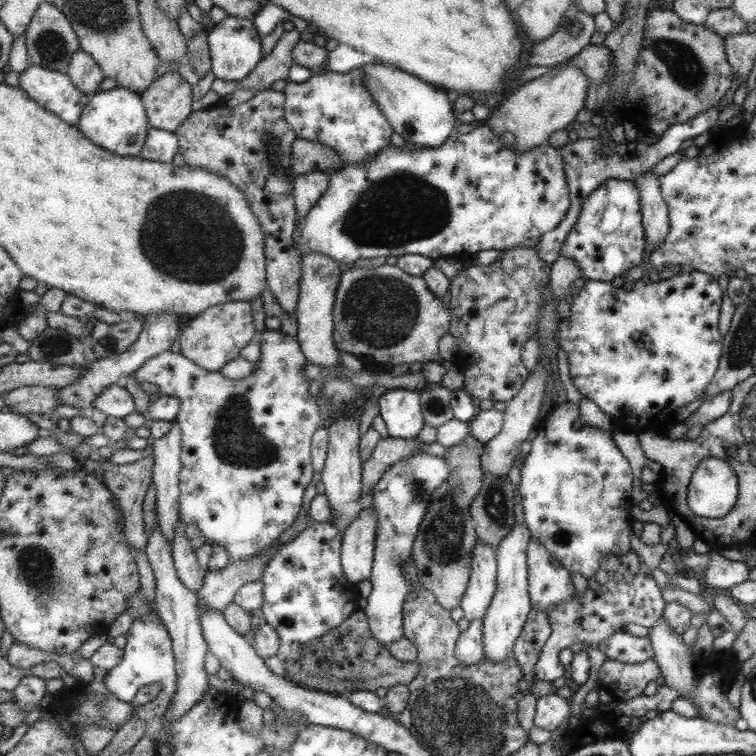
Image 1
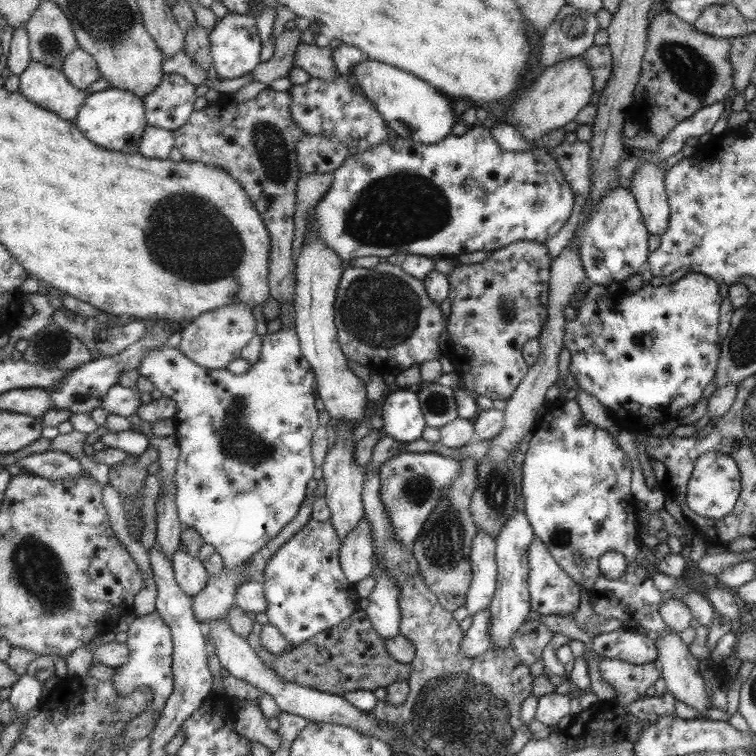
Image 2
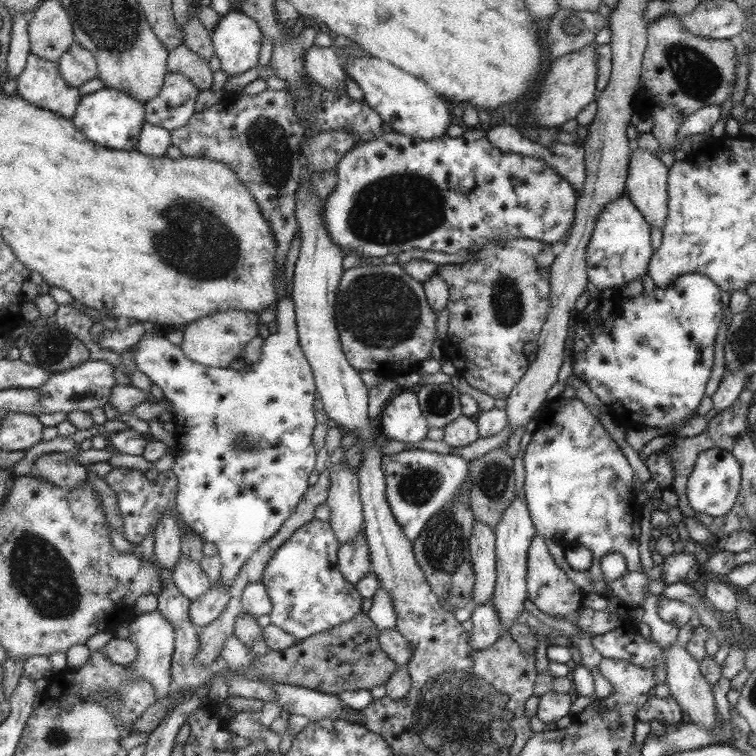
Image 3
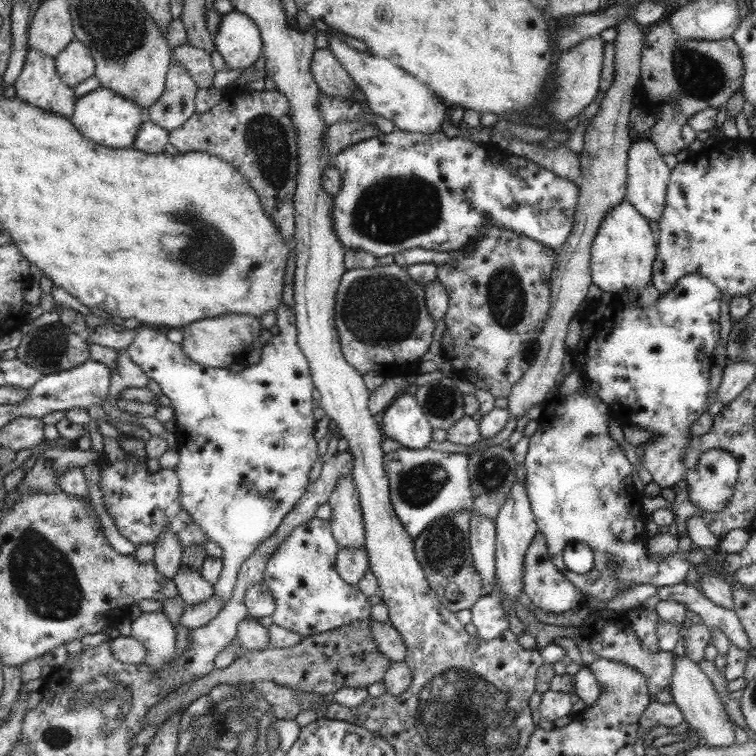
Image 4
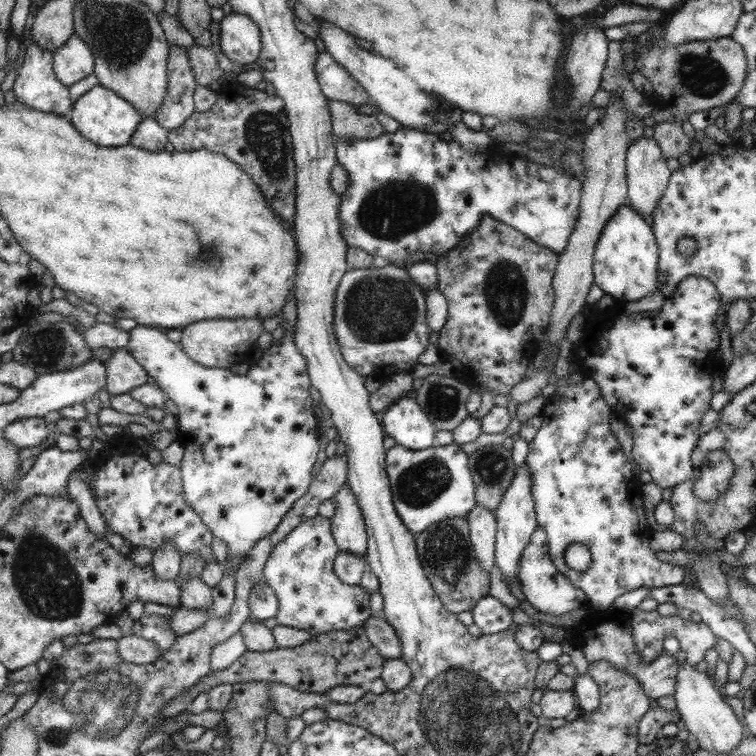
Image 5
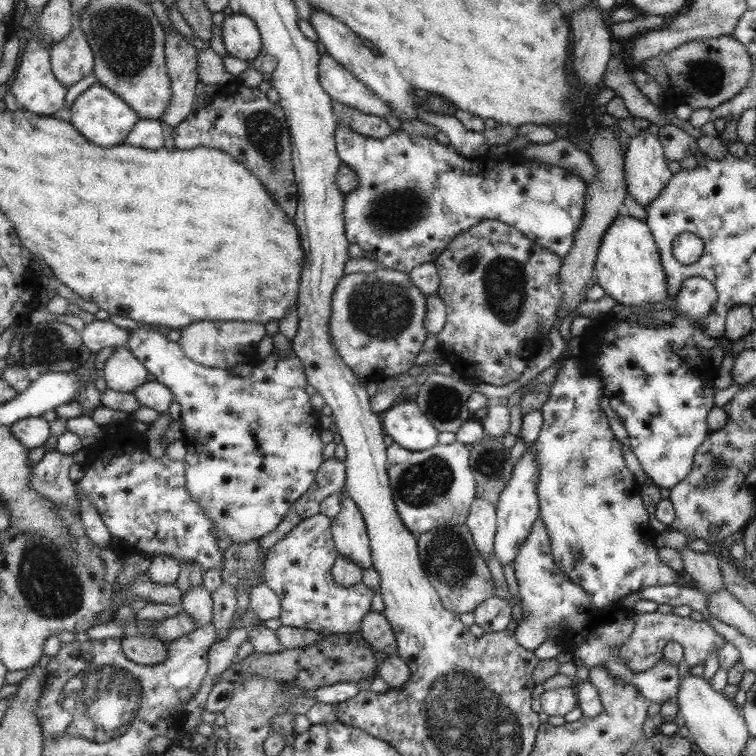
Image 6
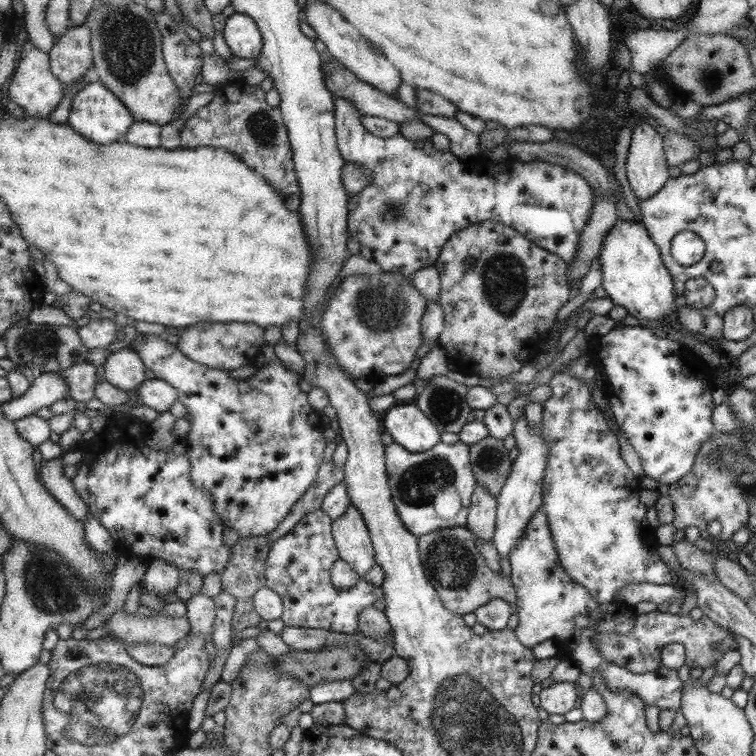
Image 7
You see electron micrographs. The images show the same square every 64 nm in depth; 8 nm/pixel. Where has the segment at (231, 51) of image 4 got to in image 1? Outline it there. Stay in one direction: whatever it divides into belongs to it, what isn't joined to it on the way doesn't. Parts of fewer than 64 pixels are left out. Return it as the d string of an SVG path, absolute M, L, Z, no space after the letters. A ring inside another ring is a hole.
M226 16L217 23L207 34L208 51L210 56L210 71L219 80L239 81L253 70L262 59L260 39L254 30L252 19Z

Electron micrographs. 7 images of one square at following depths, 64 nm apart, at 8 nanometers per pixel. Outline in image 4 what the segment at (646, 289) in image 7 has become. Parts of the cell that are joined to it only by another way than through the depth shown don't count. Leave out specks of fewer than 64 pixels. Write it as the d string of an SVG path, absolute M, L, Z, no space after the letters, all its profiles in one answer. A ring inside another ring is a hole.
M625 199L610 208L599 223L598 232L590 246L590 277L591 282L602 292L610 292L614 296L623 290L640 293L651 284L657 245L647 223L646 217Z

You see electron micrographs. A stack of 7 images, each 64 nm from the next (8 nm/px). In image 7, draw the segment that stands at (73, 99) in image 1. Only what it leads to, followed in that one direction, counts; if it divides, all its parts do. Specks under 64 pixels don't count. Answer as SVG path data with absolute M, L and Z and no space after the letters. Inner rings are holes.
M30 41L25 43L22 48L18 67L8 87L9 98L24 109L25 114L38 118L47 118L49 114L55 112L55 108L62 102L66 88L52 71L50 53L42 52Z

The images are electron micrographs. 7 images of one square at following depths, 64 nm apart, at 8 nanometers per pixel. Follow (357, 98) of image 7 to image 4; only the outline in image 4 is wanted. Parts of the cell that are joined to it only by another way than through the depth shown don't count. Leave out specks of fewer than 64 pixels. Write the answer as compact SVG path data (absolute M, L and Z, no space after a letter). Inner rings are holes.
M327 48L314 50L310 72L313 74L318 89L325 96L353 100L353 90L358 86L351 80L339 61Z

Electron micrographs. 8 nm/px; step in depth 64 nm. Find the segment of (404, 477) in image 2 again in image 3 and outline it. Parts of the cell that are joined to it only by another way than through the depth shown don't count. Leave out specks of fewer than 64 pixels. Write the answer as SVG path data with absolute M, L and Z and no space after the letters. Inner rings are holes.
M403 450L398 454L384 455L382 471L387 472L387 500L391 500L391 513L395 512L395 521L411 543L422 533L427 522L443 507L454 502L463 480L469 471L468 462L453 454L437 454L425 450Z

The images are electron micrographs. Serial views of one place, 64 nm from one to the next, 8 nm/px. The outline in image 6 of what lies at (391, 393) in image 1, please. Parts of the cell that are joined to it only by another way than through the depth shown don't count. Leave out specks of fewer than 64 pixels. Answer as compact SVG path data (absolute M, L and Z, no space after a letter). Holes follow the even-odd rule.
M399 400L381 415L387 436L400 448L420 452L438 443L438 430L413 400Z

